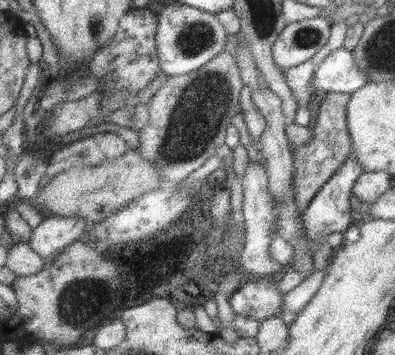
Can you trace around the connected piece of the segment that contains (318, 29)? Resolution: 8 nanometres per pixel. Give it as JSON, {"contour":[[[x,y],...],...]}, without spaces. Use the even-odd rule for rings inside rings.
{"contour":[[[320,16],[284,25],[271,46],[271,57],[281,70],[298,65],[321,49],[328,40],[330,24]]]}

